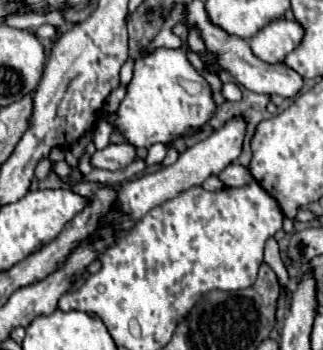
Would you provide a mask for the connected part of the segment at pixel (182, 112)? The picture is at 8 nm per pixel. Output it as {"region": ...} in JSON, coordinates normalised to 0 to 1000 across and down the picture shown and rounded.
{"region":[[[554,66],[536,83],[563,114],[560,137],[486,137],[467,154],[430,160],[412,189],[412,223],[393,240],[393,269],[368,297],[353,354],[322,340],[294,371],[291,411],[300,429],[337,414],[353,366],[424,423],[467,423],[498,406],[523,417],[554,389],[628,366],[666,331],[666,286],[647,234],[591,189],[579,166],[579,77]]]}

